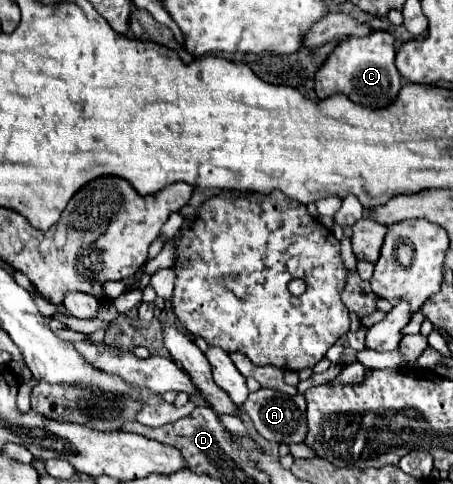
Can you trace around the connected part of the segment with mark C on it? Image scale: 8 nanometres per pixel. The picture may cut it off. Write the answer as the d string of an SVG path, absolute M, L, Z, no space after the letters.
M372 31L366 37L346 37L316 71L314 91L318 99L326 99L334 93L344 93L354 103L366 107L386 107L402 87L402 77L394 65L394 55L394 37L388 31Z

